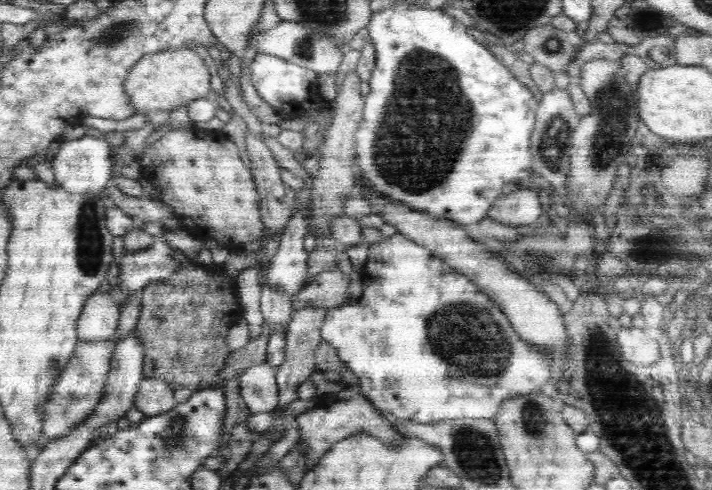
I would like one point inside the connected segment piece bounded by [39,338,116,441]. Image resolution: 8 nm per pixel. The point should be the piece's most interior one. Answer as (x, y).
(72, 398)

